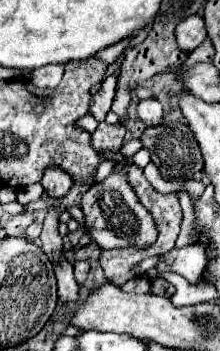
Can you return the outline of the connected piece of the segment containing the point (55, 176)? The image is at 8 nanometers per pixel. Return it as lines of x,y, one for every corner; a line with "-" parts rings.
51,165
49,169
45,169
43,179
41,179
41,185
49,193
49,197
61,199
61,197
65,197
69,193
69,189
73,185
73,179
59,165

